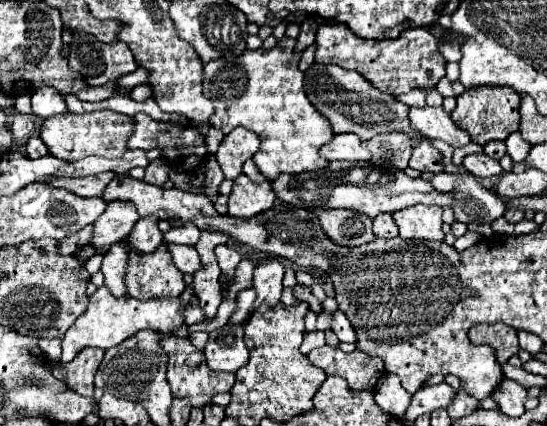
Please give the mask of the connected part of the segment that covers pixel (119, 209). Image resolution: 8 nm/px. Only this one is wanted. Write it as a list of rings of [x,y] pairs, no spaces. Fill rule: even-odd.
[[[125,201],[107,203],[105,213],[101,213],[101,217],[97,217],[97,221],[93,223],[91,245],[97,249],[97,253],[105,255],[111,245],[119,243],[131,233],[137,221],[139,215],[131,203]]]

